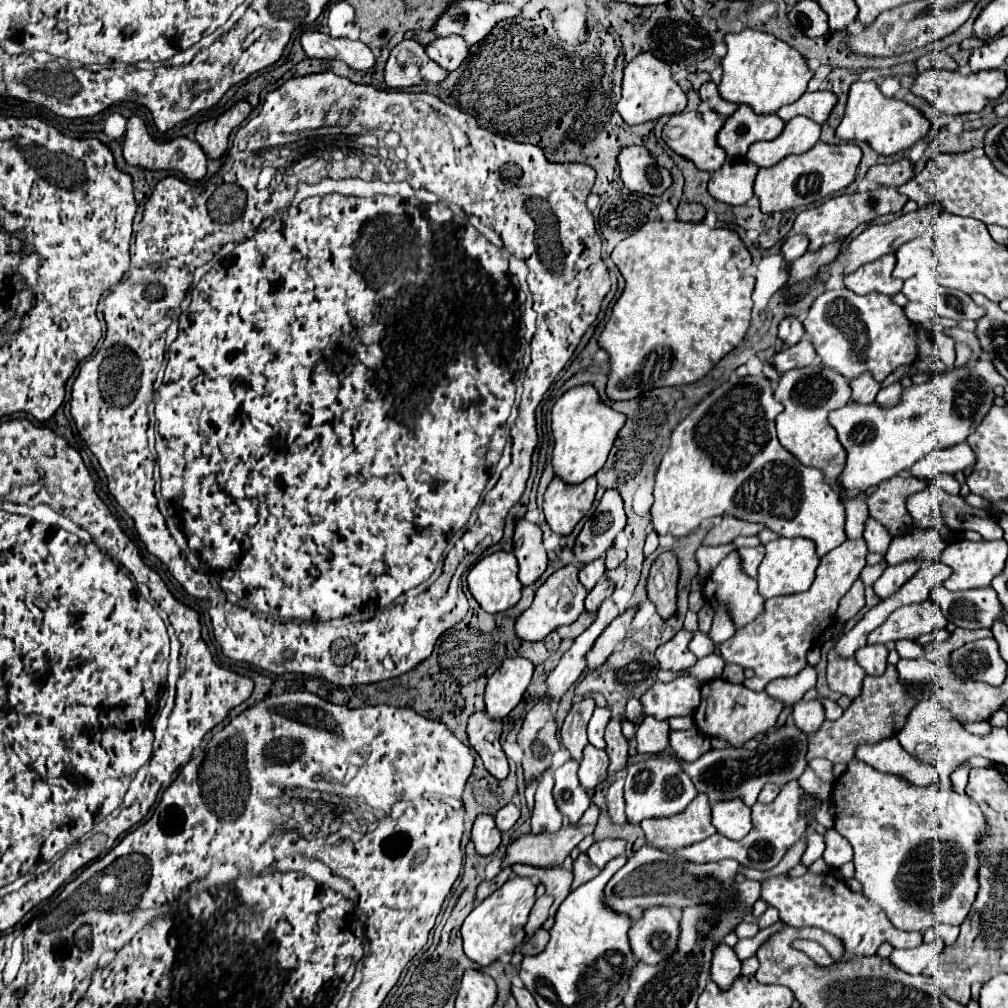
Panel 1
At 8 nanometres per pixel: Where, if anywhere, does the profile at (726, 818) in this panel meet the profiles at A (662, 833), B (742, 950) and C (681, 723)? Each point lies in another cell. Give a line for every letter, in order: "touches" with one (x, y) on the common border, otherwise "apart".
A: touches (711, 819)
B: apart
C: apart

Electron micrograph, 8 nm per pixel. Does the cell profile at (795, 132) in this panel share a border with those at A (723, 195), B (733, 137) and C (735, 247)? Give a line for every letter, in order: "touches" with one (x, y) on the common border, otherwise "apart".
A: touches (752, 162)
B: touches (764, 140)
C: apart

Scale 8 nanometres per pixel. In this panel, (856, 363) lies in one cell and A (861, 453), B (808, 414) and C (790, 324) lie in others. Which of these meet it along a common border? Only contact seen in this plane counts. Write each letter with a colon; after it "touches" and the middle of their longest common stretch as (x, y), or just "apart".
A: apart
B: touches (833, 369)
C: touches (804, 328)

